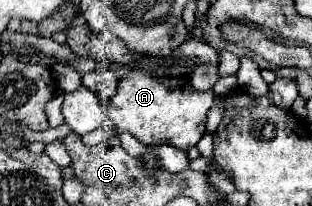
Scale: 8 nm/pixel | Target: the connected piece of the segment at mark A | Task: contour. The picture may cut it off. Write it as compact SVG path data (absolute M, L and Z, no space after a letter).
M130 73L124 79L120 79L118 83L118 93L112 97L112 101L106 105L108 111L108 119L112 121L112 125L118 131L126 131L130 135L134 135L140 143L168 143L174 145L178 149L190 149L192 145L196 145L200 141L200 137L206 131L206 113L212 107L214 101L214 93L212 91L204 91L198 93L190 87L188 79L164 79L160 81L158 77L148 77L144 73Z

